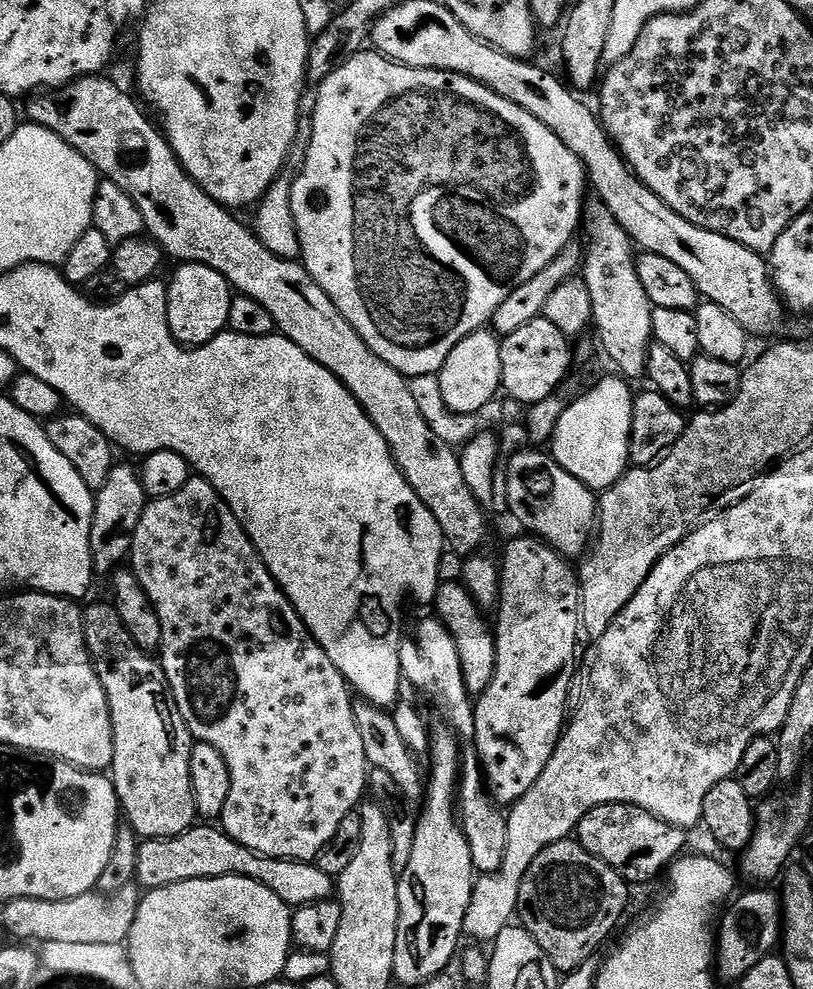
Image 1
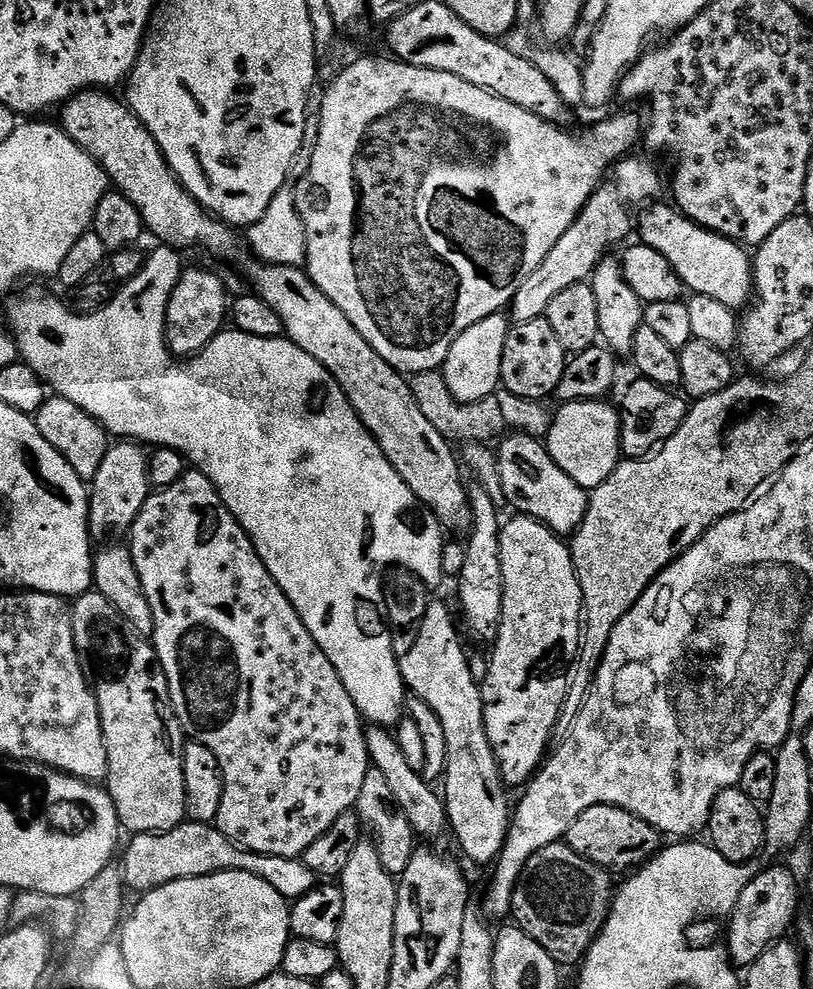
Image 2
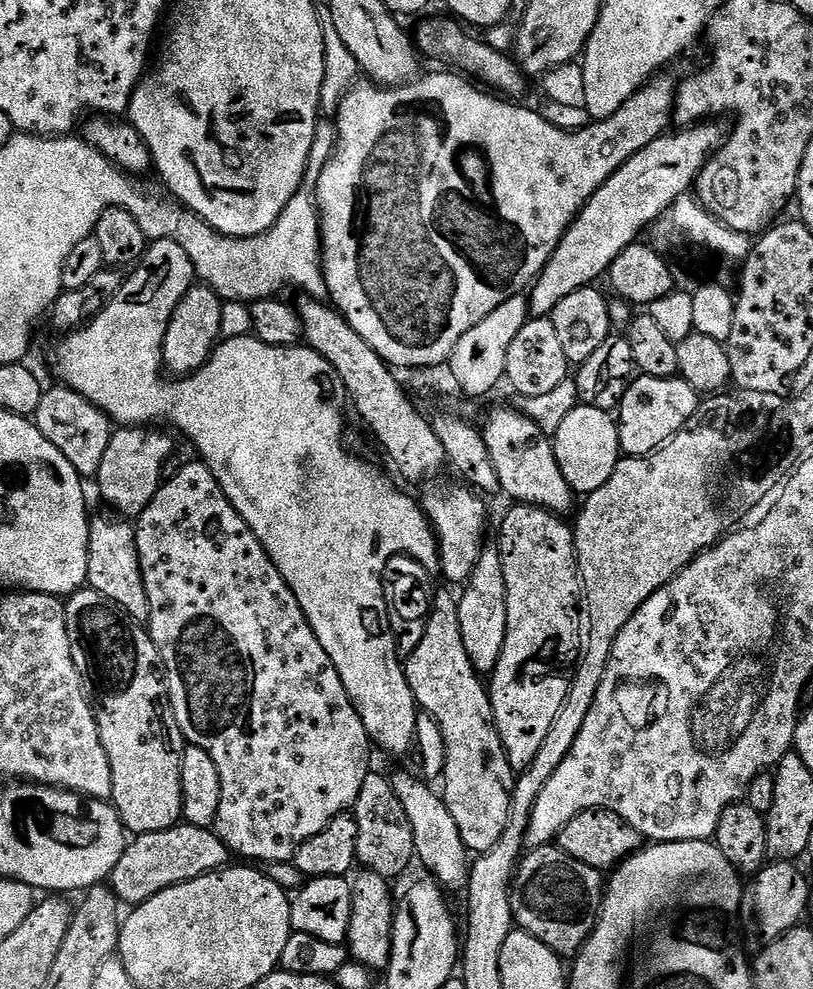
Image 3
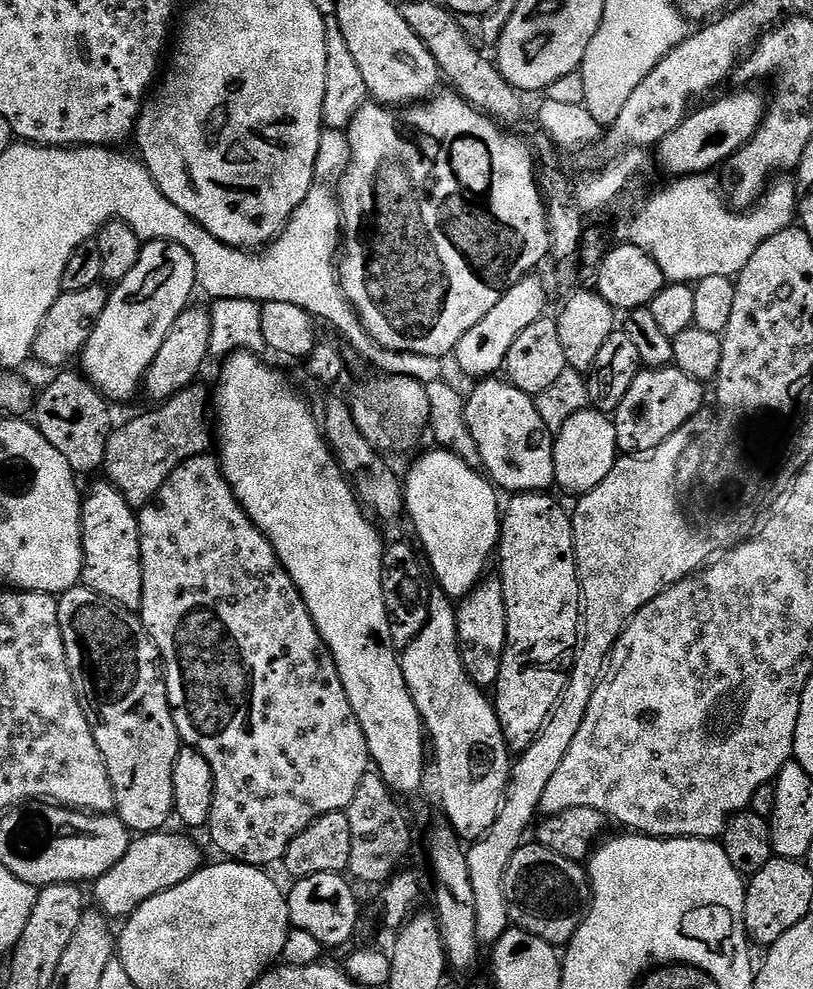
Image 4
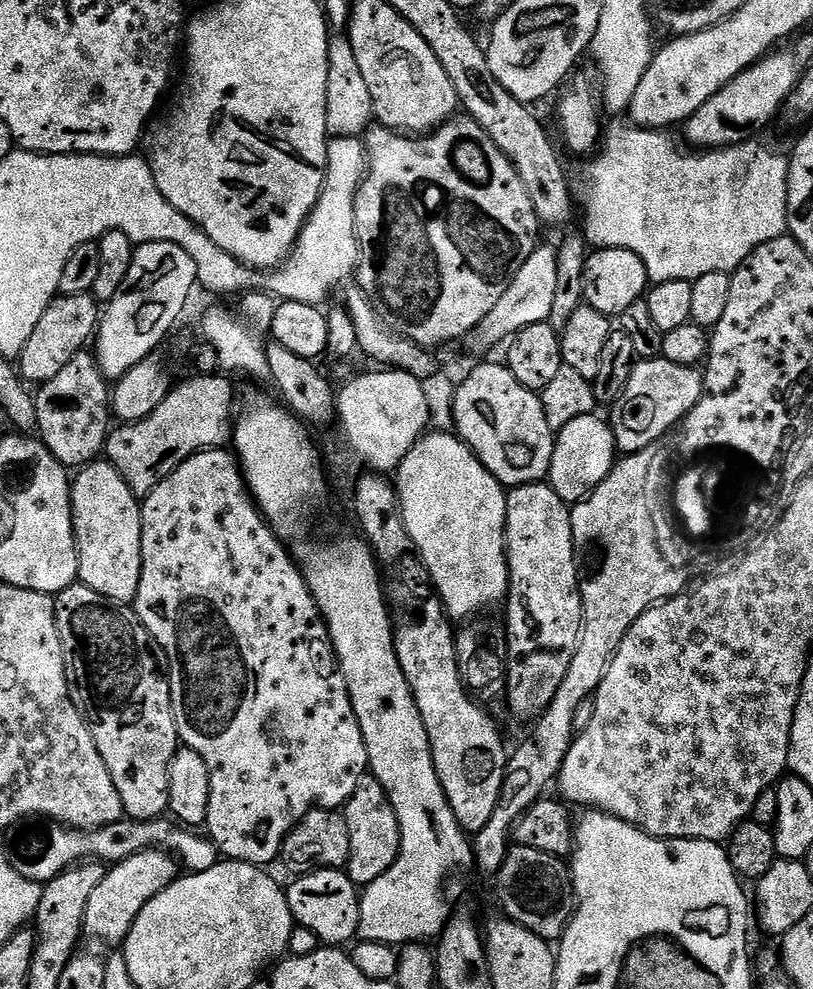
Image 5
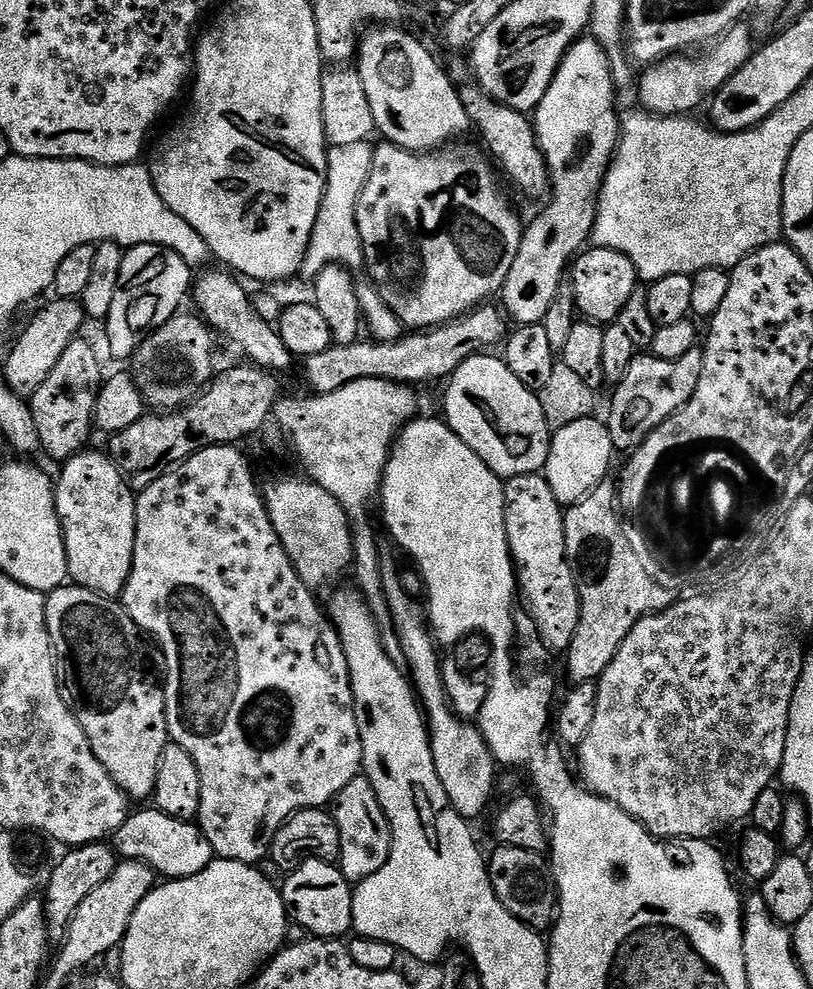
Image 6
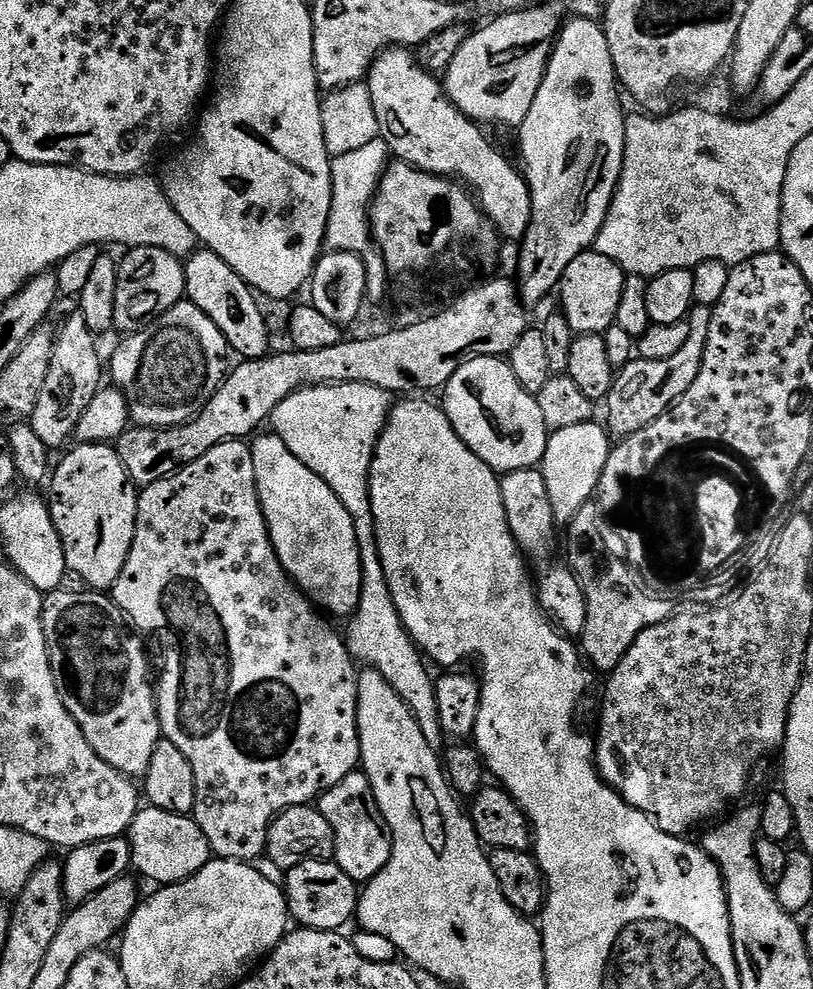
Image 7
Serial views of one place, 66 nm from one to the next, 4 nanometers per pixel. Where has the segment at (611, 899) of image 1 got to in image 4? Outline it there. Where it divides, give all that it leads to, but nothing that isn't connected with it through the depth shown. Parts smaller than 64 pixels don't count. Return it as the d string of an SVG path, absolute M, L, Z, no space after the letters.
M525 842L510 858L504 878L508 919L515 927L542 938L553 946L566 946L574 938L586 915L590 885L583 863L562 858L554 850L535 842Z

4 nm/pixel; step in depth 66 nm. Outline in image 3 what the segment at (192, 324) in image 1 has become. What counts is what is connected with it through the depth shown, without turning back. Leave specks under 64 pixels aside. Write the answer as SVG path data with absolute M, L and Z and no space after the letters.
M203 282L189 288L188 293L178 302L164 335L164 355L162 357L163 367L167 371L169 368L172 371L169 373L173 377L190 376L197 372L203 364L208 363L213 348L221 339L220 327L224 324L223 307L225 308L225 305L216 295L216 291Z

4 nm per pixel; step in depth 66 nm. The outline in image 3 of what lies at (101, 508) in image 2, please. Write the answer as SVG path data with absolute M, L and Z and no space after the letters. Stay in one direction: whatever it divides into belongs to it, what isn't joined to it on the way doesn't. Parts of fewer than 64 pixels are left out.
M120 426L113 431L110 446L102 457L102 466L94 484L100 487L100 496L109 504L113 513L124 518L138 518L150 506L154 494L165 479L164 467L172 456L176 444L167 436L167 431L156 426Z

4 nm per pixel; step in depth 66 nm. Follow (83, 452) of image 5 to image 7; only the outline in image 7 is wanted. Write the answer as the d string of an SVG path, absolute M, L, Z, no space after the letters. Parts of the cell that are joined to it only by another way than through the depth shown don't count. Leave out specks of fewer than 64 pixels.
M73 314L55 333L53 354L49 360L46 382L38 394L30 423L34 434L42 438L49 450L63 449L73 439L78 418L90 406L90 398L102 387L100 381L100 352L96 349L97 337L86 326L86 318Z

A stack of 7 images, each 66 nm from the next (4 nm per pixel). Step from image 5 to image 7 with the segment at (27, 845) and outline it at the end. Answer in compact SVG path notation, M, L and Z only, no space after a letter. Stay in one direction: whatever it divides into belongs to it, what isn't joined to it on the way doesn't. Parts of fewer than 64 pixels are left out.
M151 806L141 807L137 811L128 827L126 839L132 851L132 868L140 871L146 879L153 880L156 886L181 884L183 880L198 874L198 870L202 870L212 856L206 834L202 834L192 816L170 814Z

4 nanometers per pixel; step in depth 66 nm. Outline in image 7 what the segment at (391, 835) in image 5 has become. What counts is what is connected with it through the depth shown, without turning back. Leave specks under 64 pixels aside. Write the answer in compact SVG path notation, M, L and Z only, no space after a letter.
M357 770L352 772L338 786L326 790L318 798L318 809L322 817L330 824L334 834L336 853L334 863L357 882L373 880L390 862L392 838L382 814L378 810L378 802L374 798L374 790L368 781L368 775Z

